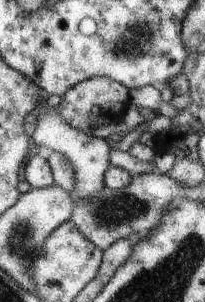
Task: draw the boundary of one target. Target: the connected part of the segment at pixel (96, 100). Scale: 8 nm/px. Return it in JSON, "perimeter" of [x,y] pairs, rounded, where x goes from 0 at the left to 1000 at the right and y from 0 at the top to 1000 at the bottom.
{"perimeter":[[[454,255],[449,262],[376,275],[327,295],[298,341],[268,354],[288,387],[380,434],[439,440],[444,427],[483,414],[571,411],[600,401],[605,377],[634,341],[634,318],[610,281],[580,281],[522,255]]]}

